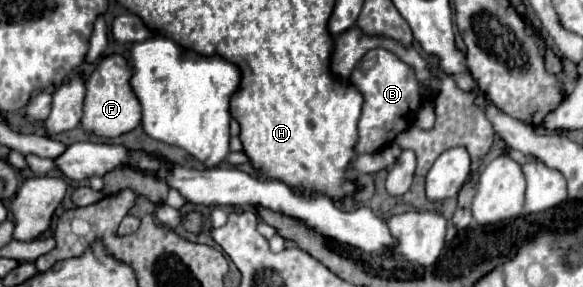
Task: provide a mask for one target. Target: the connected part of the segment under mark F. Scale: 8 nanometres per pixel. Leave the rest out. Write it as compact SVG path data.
M112 54L98 62L96 70L86 80L86 98L84 98L84 116L82 128L88 134L104 136L104 138L118 138L140 124L142 110L138 106L138 98L130 90L130 66L124 56Z

